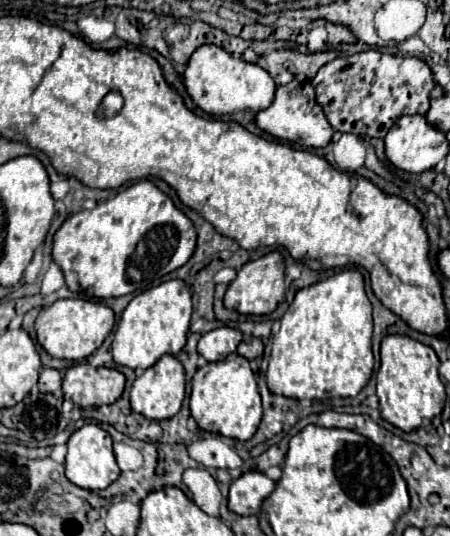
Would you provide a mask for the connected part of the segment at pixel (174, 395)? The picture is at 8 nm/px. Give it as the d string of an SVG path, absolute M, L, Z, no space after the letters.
M162 356L154 366L150 366L148 370L144 370L132 384L132 392L130 392L130 404L132 410L150 418L150 420L166 420L172 418L174 414L178 414L182 400L186 394L186 374L184 374L184 366L180 364L180 360L176 356Z

